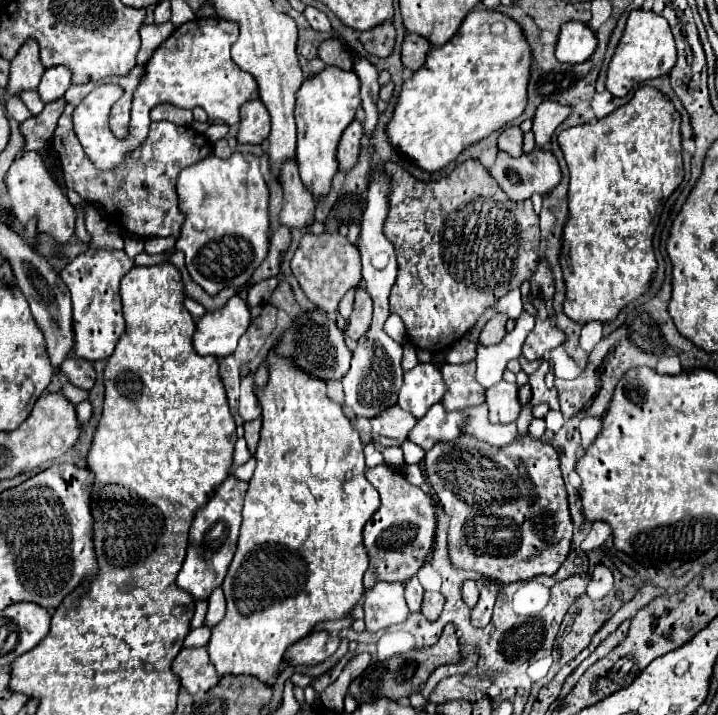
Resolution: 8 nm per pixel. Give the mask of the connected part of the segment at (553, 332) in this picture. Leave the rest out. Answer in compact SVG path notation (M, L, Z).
M541 294L533 300L533 306L537 310L537 314L535 314L535 328L529 332L529 336L525 338L525 344L523 344L523 356L529 362L541 360L551 350L555 350L557 346L565 344L565 334L555 324L551 324L551 318L547 314L545 300L543 300Z

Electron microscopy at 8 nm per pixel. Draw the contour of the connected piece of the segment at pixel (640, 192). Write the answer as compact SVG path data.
M641 86L635 96L621 108L617 108L615 112L611 112L609 116L597 120L595 124L581 124L581 126L573 126L569 130L563 130L559 134L559 144L561 150L565 154L567 166L569 166L569 174L571 174L571 182L569 182L569 222L565 224L563 230L563 254L561 254L561 266L571 270L563 270L565 274L565 282L567 282L567 300L565 300L565 314L575 320L575 322L591 322L591 320L601 320L601 322L611 322L617 318L617 314L633 300L637 300L641 294L645 294L653 282L653 276L657 272L657 260L655 260L655 252L653 252L653 234L655 228L659 224L659 216L663 212L665 206L665 198L669 198L677 186L683 182L683 158L681 158L681 116L675 110L675 106L669 102L669 98L665 98L657 88L651 86Z

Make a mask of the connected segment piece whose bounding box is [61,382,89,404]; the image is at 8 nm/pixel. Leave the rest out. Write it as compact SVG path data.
M63 382L63 390L61 390L73 404L79 404L79 402L83 402L83 400L87 400L89 398L89 392L85 392L85 390L81 390L81 388L73 388L71 384L67 384L67 382Z

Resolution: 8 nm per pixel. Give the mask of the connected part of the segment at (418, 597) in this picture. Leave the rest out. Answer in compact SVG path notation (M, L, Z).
M413 576L407 586L405 586L405 600L411 612L421 612L421 604L423 604L423 586L419 584L417 576Z

